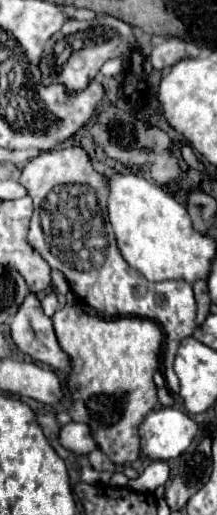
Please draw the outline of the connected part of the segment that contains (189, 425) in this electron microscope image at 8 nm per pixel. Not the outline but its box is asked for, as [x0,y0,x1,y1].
[139,407,197,461]

